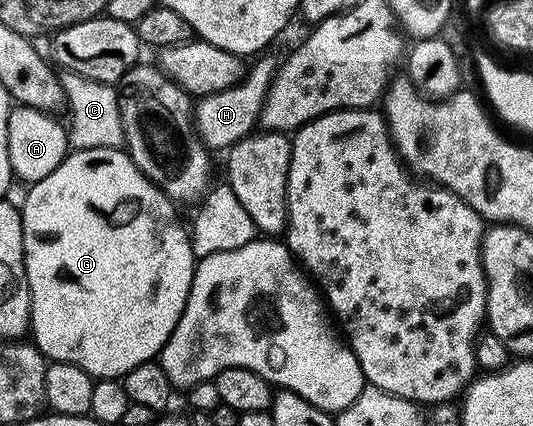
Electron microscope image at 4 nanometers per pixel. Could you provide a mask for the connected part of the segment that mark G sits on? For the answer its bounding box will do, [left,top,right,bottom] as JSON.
[19,149,195,380]

